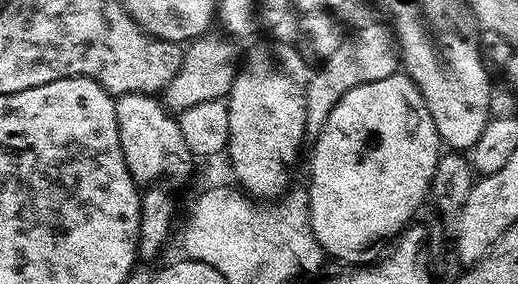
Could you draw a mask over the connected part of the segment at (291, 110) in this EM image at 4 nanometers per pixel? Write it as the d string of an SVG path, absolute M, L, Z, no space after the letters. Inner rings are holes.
M293 44L258 45L247 57L245 54L225 98L228 143L224 153L230 156L230 169L241 192L259 202L273 202L291 188L290 168L306 137L306 84L310 74L308 63Z

